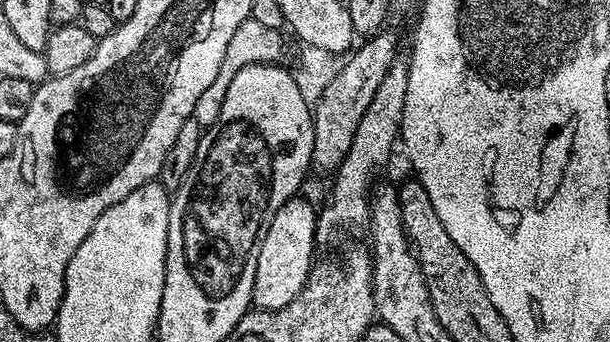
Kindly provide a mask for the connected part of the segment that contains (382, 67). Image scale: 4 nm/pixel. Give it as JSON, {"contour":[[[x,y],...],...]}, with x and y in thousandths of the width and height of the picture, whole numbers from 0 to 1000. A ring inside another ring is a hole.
{"contour":[[[630,85],[590,123],[589,149],[585,137],[567,164],[557,208],[534,251],[525,289],[513,304],[511,491],[525,488],[530,500],[548,506],[554,500],[566,447],[572,447],[572,424],[579,424],[579,389],[585,389],[585,365],[592,365],[592,342],[598,342],[598,319],[605,319],[611,272],[618,272],[618,249],[625,249],[626,228],[638,208],[638,190],[644,190],[651,170],[648,114],[638,91]]]}

